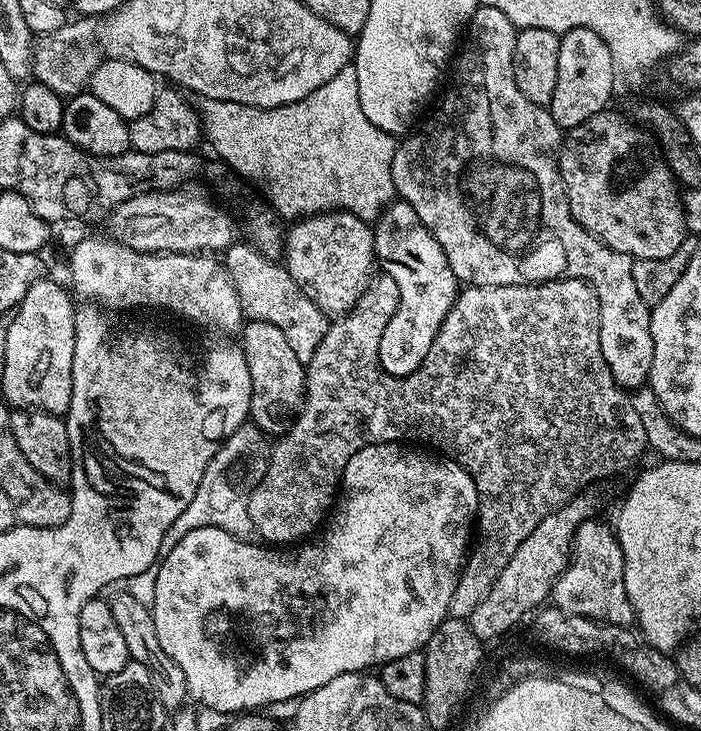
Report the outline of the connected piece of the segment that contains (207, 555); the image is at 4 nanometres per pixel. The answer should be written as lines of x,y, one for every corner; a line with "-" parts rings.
404,442
366,446
358,450
358,454
350,458
350,462
346,462
344,478
338,489
338,499
322,531
299,546
285,550
280,546
265,546
260,542
251,544
251,539
235,536
214,526
190,530
190,534
175,541
171,545
172,549
169,547
163,553
155,569
154,602
150,607
154,618
154,630
158,633
158,646
162,646
168,657
178,662
178,670
186,674
188,694
193,701
196,699
204,708
213,708
216,712
228,712
227,714
244,714
249,710
263,709
263,704
280,704
283,700
295,701
347,672
372,670
394,658
402,658
402,654
419,652
434,634
434,630
438,630
438,626
449,619
450,598
454,598
454,586
458,586
460,570
466,559
466,549
474,532
477,506
478,490
474,486
474,478
470,478
470,474
458,461
441,458
431,451
421,450

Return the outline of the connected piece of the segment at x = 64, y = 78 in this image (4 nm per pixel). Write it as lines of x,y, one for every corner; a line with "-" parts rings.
92,18
76,19
80,20
69,19
58,30
50,30
50,34
45,36
36,36
32,50
32,73
35,79
50,86
50,90
62,98
78,96
85,91
92,83
97,66
102,63
97,21

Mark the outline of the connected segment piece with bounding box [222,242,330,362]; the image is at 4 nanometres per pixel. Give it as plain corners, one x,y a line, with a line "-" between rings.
247,242
229,245
223,253
222,263
233,280
243,315
248,320
261,320
278,326
278,330
286,334
290,350
294,350
294,354
298,354
302,361
310,359
314,350
318,350
318,342
322,342
330,320
322,310
318,310
318,306
314,306
314,302
310,302
310,298
306,298
306,294
302,294
298,282
290,278
283,263
271,256
264,256
253,244

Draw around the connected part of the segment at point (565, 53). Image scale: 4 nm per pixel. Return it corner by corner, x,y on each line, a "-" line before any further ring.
575,28
560,36
558,46
558,83
554,85
554,98
550,111
554,122
561,130
567,130
594,118
594,114
605,111
612,100
612,87
616,84
618,69
612,63
612,55
594,34
594,30

